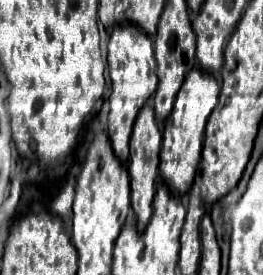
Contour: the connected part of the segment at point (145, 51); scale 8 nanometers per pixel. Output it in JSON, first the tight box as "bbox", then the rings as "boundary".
{"bbox":[107,24,157,164],"boundary":[[[133,24],[115,26],[111,32],[109,48],[107,48],[107,62],[111,74],[111,96],[109,96],[109,138],[115,156],[127,164],[129,160],[129,136],[133,130],[133,122],[147,100],[157,90],[157,64],[153,56],[153,40],[141,32]]]}

